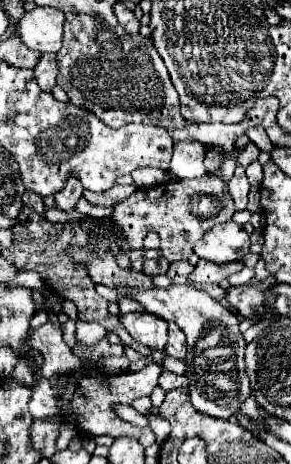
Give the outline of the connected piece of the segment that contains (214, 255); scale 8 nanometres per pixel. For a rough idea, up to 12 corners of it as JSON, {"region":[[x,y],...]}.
{"region":[[234,221],[214,225],[196,245],[200,259],[240,261],[250,237]]}

